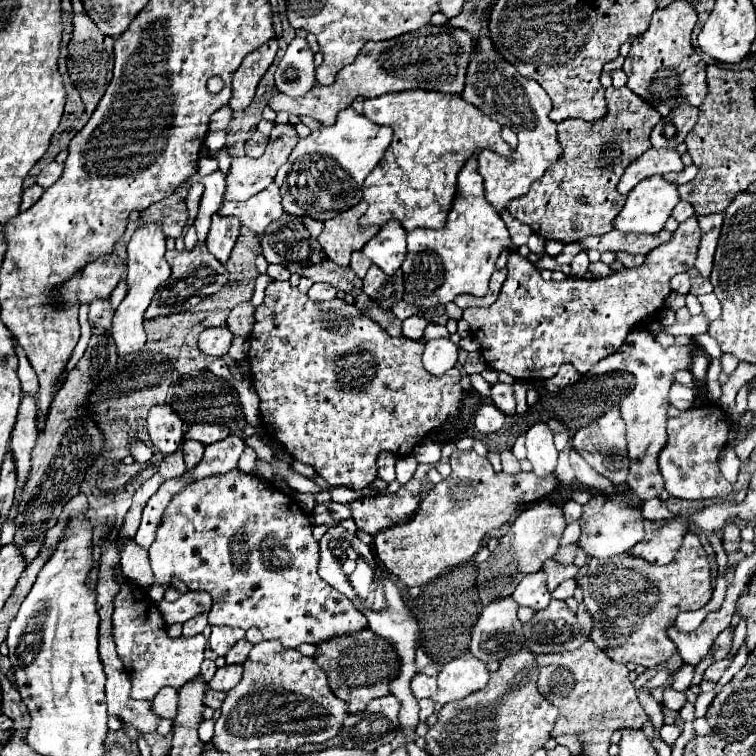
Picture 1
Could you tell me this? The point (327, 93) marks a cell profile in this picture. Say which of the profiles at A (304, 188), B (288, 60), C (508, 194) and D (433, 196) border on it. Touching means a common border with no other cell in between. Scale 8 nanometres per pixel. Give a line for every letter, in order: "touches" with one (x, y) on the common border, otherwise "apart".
A: touches (335, 117)
B: touches (291, 95)
C: touches (466, 67)
D: touches (411, 89)

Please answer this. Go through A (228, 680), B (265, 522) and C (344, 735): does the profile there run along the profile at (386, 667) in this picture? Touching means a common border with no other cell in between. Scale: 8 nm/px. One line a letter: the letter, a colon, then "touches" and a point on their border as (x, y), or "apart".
A: apart
B: touches (341, 634)
C: touches (369, 703)

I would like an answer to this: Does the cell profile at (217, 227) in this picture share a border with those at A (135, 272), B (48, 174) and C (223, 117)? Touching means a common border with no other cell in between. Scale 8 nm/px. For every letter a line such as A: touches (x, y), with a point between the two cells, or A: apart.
A: apart
B: apart
C: apart

